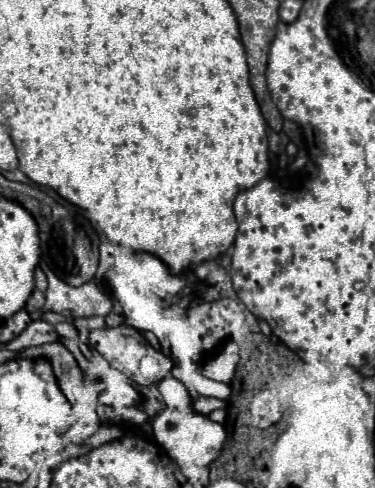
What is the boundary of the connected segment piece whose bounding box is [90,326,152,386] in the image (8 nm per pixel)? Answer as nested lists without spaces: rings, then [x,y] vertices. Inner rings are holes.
[[[116,326],[116,328],[102,328],[90,332],[90,344],[122,374],[126,374],[132,382],[146,386],[152,384],[144,378],[138,370],[140,358],[148,352],[148,342],[144,340],[142,332],[130,326]]]

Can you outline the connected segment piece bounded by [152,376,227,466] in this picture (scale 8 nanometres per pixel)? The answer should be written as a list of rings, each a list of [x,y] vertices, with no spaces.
[[[166,376],[164,380],[160,380],[158,390],[166,402],[166,408],[152,422],[156,442],[168,454],[176,454],[178,466],[208,466],[210,462],[214,462],[220,456],[227,438],[225,427],[218,422],[212,422],[208,416],[196,412],[192,408],[192,398],[186,386],[174,376]]]

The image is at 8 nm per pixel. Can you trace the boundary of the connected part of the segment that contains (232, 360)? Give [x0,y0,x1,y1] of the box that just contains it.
[202,342,238,384]

